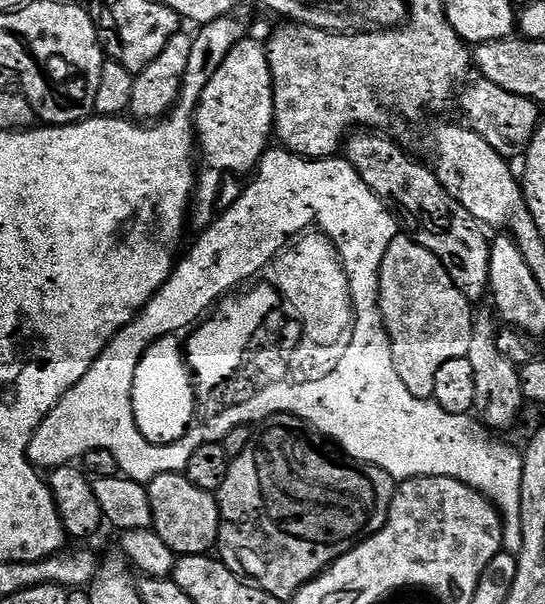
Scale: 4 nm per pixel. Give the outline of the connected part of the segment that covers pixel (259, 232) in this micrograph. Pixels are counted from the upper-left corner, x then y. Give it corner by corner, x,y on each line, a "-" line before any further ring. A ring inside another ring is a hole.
268,149
263,152
263,158
257,164
259,172
256,173
255,180
240,193
239,200
223,216
220,214
210,224
212,227
196,241
195,248
176,262
175,269
163,288
143,306
143,310
135,316
132,323
125,325
125,329
121,329
111,338
111,344
99,354
97,361
93,361
89,373
85,373
85,377
81,377
81,381
77,381
73,389
64,393
57,406
41,421
27,447
27,462
33,464
36,469
54,469
82,460
83,455
89,453
89,449
109,449
109,453
117,457
119,470
126,478
146,485
170,471
182,472
189,457
193,457
193,449
201,449
201,445
206,443
222,441
234,427
255,425
272,417
291,416
303,420
323,438
331,440
344,455
357,460
358,463
373,465
389,473
396,481
421,477
449,477
481,492
503,517
503,550
513,556
519,555
522,454
503,443
491,443
492,436
488,428
484,427
478,418
445,413
445,409
441,409
441,405
437,405
434,398
413,397
413,393
409,393
409,389
405,389
404,383
401,382
397,365
393,365
393,349
379,313
379,273
381,261
389,245
395,236
400,234
399,224
387,212
384,203
369,189
369,185
361,181
357,169
353,169
347,158
305,159
289,150
278,150
-
311,228
326,235
340,253
339,260
347,275
348,285
351,291
355,291
355,307
359,307
359,331
355,331
355,343
351,343
347,359
339,363
339,371
335,371
331,379
315,377
311,387
277,385
272,391
263,391
263,395
259,395
259,403
247,403
247,407
239,407
239,411
227,411
223,419
215,419
211,427
195,431
195,435
191,435
187,443
179,443
179,447
171,447
171,451
163,451
159,445
144,439
137,427
137,421
131,419
131,399
127,399
127,391
131,391
131,367
135,367
139,351
143,351
143,347
147,347
147,343
151,343
155,335
163,335
163,331
175,331
175,327
183,327
183,323
195,321
195,315
203,312
203,307
207,307
207,303
211,303
211,299
215,299
219,291
227,291
231,283
237,283
238,279
243,279
243,275
251,275
255,268
260,267
267,255
271,255
271,251
275,251
275,247
283,243
283,235
302,235

